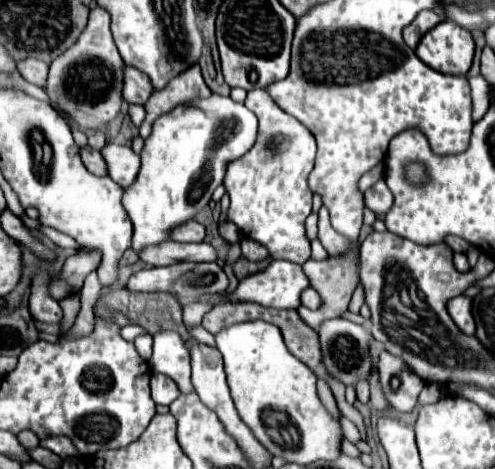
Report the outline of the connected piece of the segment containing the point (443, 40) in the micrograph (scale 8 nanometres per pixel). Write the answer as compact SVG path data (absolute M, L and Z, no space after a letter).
M443 21L427 31L415 53L435 71L447 75L465 75L473 61L475 43L467 29L453 21Z

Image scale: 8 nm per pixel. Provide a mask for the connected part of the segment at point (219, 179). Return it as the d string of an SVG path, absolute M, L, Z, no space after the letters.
M215 93L211 99L193 101L159 117L153 133L145 139L139 177L123 195L123 207L133 223L131 249L141 253L147 247L161 245L171 239L173 229L193 221L223 183L227 165L251 149L255 135L255 113L243 103Z

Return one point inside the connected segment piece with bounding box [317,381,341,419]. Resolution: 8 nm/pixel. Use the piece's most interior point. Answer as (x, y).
(325, 395)

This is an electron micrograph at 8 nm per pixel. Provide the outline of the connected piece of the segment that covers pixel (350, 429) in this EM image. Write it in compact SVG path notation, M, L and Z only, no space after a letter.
M341 417L341 427L343 427L343 435L345 435L351 443L357 443L357 441L361 439L359 429L357 429L357 427L355 427L355 423L353 423L353 421L349 421L347 417Z

